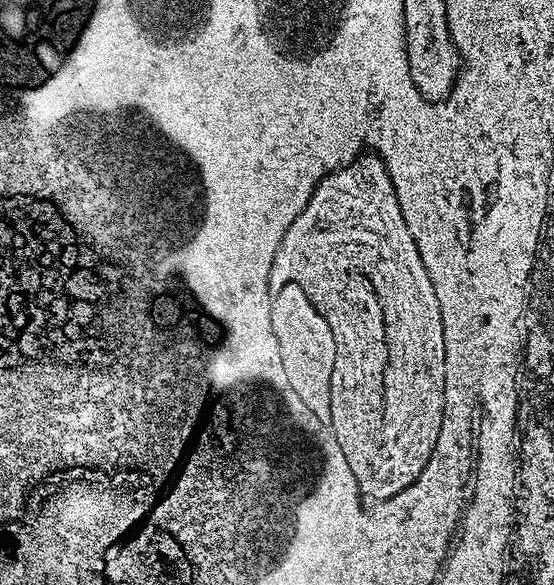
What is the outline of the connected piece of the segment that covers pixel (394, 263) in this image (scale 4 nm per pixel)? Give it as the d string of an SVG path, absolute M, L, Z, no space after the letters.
M358 154L356 159L338 166L330 175L325 175L319 180L317 187L314 188L311 197L307 201L307 205L303 209L303 213L299 213L299 217L295 217L295 221L287 229L287 233L281 236L281 244L279 245L279 249L276 250L269 269L269 282L272 286L278 287L285 283L290 283L293 277L301 277L305 273L311 275L311 277L315 277L313 271L317 271L317 267L321 267L321 259L326 259L327 257L337 259L337 263L357 263L357 267L361 267L362 271L370 271L370 287L377 294L377 300L382 309L383 325L385 326L385 348L387 349L387 357L389 358L389 364L385 366L385 376L388 382L386 397L389 439L387 440L387 446L385 446L385 455L381 455L381 459L377 459L377 463L365 463L365 467L361 467L361 475L353 475L357 490L362 495L362 498L369 499L372 502L381 502L385 499L390 499L395 493L406 491L417 480L419 473L423 473L423 469L427 465L427 461L439 441L439 429L443 425L443 405L445 404L445 398L443 397L443 377L445 376L443 373L443 361L445 360L445 350L443 349L443 323L441 321L441 314L439 313L439 303L435 297L435 287L431 285L431 277L427 277L427 269L423 265L421 254L411 237L411 231L407 229L407 223L403 221L401 206L397 201L397 194L393 189L389 170L385 168L385 162L382 161L380 154Z

